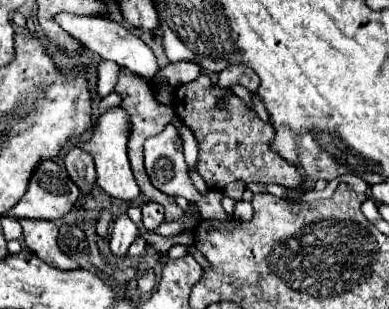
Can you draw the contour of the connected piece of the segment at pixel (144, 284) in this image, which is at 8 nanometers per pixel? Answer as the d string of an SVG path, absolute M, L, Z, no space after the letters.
M152 269L146 271L142 277L137 280L138 287L142 292L150 293L156 285L155 273Z

